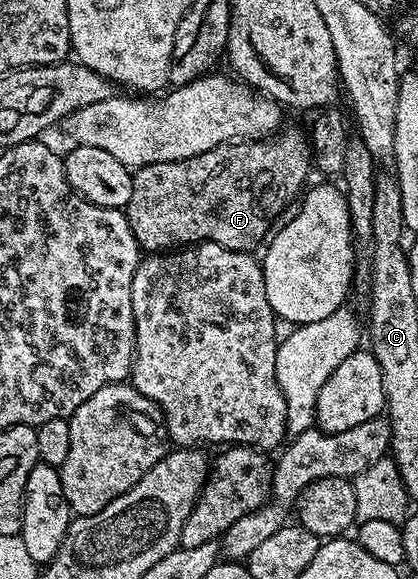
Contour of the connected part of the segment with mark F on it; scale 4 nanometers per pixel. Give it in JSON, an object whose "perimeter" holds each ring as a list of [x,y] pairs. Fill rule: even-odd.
{"perimeter":[[[289,128],[279,132],[269,139],[218,145],[215,149],[209,149],[200,155],[189,157],[183,161],[161,161],[160,163],[143,165],[142,168],[133,170],[132,199],[128,199],[124,212],[128,223],[132,227],[132,235],[138,240],[139,250],[145,251],[147,254],[161,253],[163,251],[173,250],[175,247],[193,245],[200,241],[215,241],[216,244],[222,245],[226,249],[235,249],[241,253],[250,253],[254,251],[254,248],[256,248],[258,244],[261,246],[263,242],[267,240],[268,234],[271,232],[270,224],[281,215],[282,208],[284,208],[294,196],[297,198],[299,194],[303,192],[304,186],[307,184],[306,176],[312,173],[312,150],[307,134],[305,132],[301,133],[298,129],[288,129]]]}

